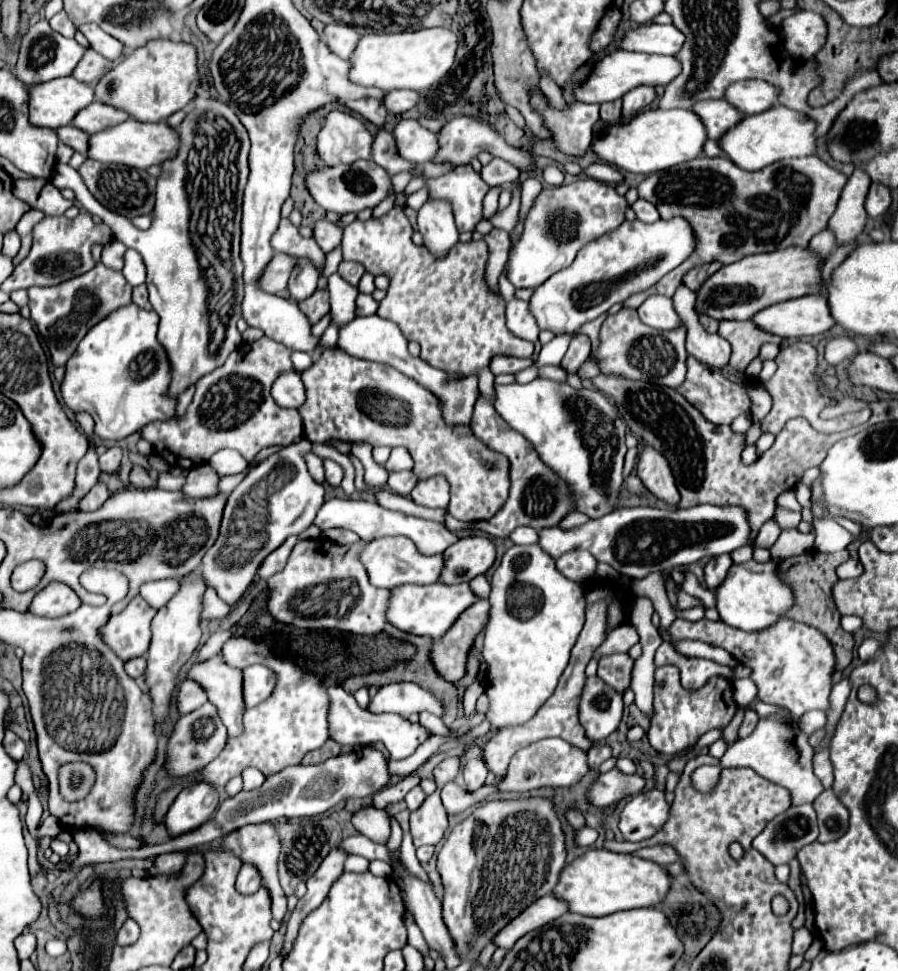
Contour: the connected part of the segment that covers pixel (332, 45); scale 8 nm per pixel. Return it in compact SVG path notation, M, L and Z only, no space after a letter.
M328 24L326 26L328 48L344 60L352 56L358 40L360 40L360 34L354 30L354 26L348 26L348 24Z

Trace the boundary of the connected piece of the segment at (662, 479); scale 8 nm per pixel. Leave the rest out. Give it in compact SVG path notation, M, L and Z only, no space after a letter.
M646 440L640 442L640 458L636 472L644 486L660 500L676 506L678 504L678 490L676 490L676 480L672 476L670 464L664 458L662 452L658 452L654 446L650 446Z

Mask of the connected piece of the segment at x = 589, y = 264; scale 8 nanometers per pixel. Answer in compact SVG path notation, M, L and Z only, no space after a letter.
M684 218L658 220L654 224L626 220L618 230L612 230L582 248L570 268L558 270L544 284L534 288L530 314L536 318L540 330L550 330L556 336L574 334L584 322L598 318L610 310L610 306L656 284L664 274L682 264L692 250L694 234Z

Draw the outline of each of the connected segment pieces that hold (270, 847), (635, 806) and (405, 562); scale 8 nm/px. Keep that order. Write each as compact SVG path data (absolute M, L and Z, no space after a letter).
M274 822L248 824L248 826L242 826L242 828L234 830L232 834L228 834L224 838L224 842L220 844L220 850L232 852L244 864L252 864L260 872L262 886L268 890L270 900L272 900L272 918L280 922L284 918L284 914L286 914L286 895L284 890L282 890L280 882L278 882L278 857L280 856L280 850L282 850L282 840L280 840L280 836L276 832Z
M648 790L636 794L620 812L620 832L624 840L640 842L654 836L668 818L668 802L662 790Z
M380 538L370 542L362 552L362 564L370 576L370 582L378 588L396 588L402 584L434 584L442 578L444 556L424 556L416 550L408 538Z

